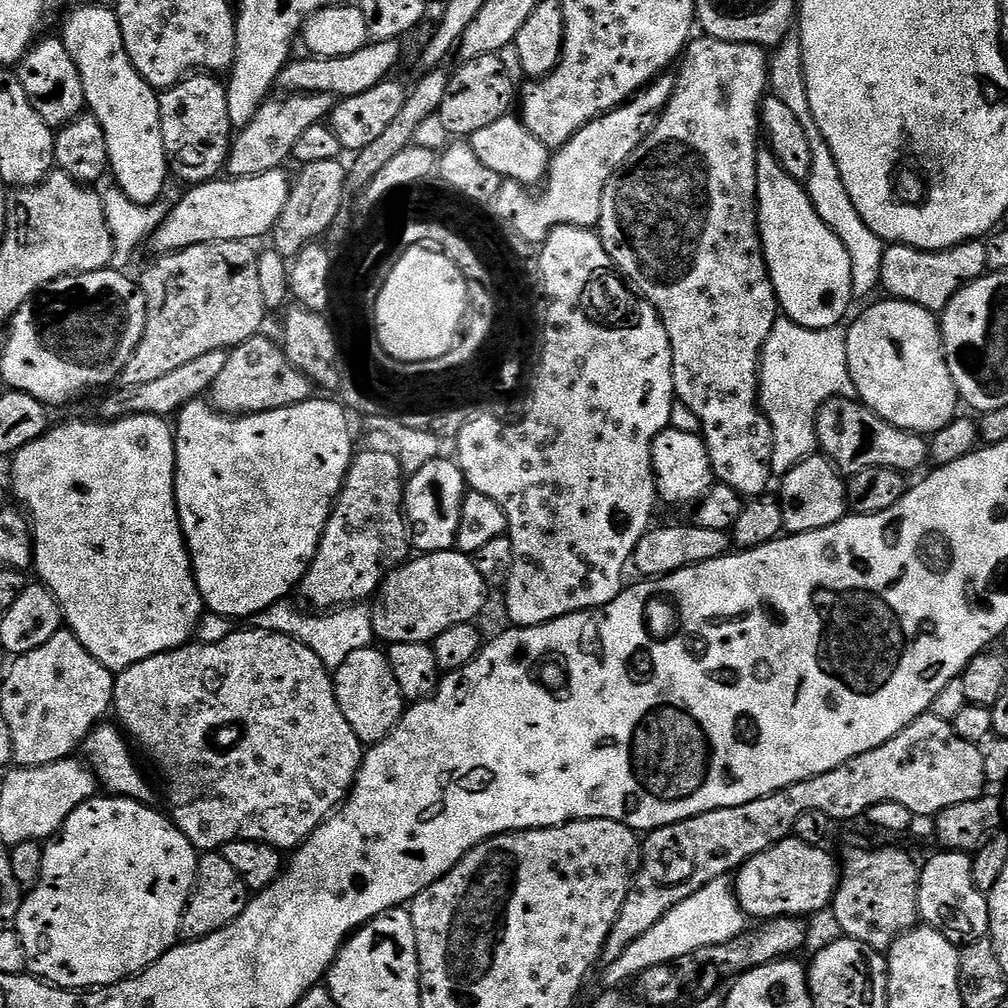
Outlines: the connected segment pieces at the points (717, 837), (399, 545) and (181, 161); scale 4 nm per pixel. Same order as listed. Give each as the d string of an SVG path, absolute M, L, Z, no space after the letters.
M932 715L919 716L898 734L894 734L892 740L866 754L842 762L842 766L826 774L818 774L809 780L791 784L774 794L754 802L746 802L742 806L710 810L647 833L643 837L640 850L640 869L632 880L632 889L626 894L626 902L614 922L614 930L610 930L610 938L606 938L603 963L609 965L622 958L622 954L626 954L626 950L635 940L642 938L642 934L649 932L663 916L670 914L674 906L698 894L702 886L725 879L739 870L750 858L754 858L754 854L762 854L762 850L789 839L794 822L798 822L798 817L806 814L806 810L822 810L822 814L829 816L833 822L840 822L856 820L859 816L861 819L870 810L870 806L878 806L878 802L898 802L906 806L906 810L910 810L913 816L935 817L942 810L946 810L946 806L958 806L958 802L970 802L985 795L986 781L982 770L984 754L981 745L958 738L958 734L952 729L951 719L943 720L940 716Z
M368 448L365 452L357 451L352 457L352 465L348 467L348 477L344 480L344 488L340 492L335 504L332 506L332 513L326 522L326 530L320 539L318 550L314 554L312 564L308 568L308 573L304 575L304 579L300 582L298 596L301 596L308 604L313 604L316 610L335 610L343 608L350 604L359 604L367 601L369 598L375 597L376 590L380 583L388 577L388 575L410 556L410 529L408 521L404 515L404 485L406 483L406 473L400 467L400 460L396 456L395 451L379 452L376 448Z
M193 74L159 93L160 125L168 171L175 179L177 176L184 186L217 179L228 163L234 126L230 122L227 87L216 80L219 79L212 74Z

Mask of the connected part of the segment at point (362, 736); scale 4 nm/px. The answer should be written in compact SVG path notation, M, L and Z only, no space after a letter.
M373 646L354 650L342 666L334 669L336 697L342 714L346 714L346 722L350 722L350 730L358 734L361 744L371 746L382 742L392 734L400 717L406 711L406 701L402 690L398 690L398 681L394 678L394 670L390 670L390 662L379 647Z

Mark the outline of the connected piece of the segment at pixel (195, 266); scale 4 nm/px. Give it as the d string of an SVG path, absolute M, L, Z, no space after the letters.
M231 240L230 242L210 242L209 244L190 246L189 248L183 248L180 252L169 252L155 257L157 260L141 276L138 276L140 293L146 298L146 330L142 334L142 338L130 358L130 362L126 362L124 372L120 375L119 383L123 387L143 386L146 382L154 382L157 378L162 378L173 370L178 370L178 366L186 366L186 362L194 362L194 358L202 358L202 354L228 352L237 348L242 342L249 340L251 336L261 335L263 328L260 327L264 324L266 309L262 302L262 289L258 283L258 252L257 249L254 250L252 248L255 247L249 241Z

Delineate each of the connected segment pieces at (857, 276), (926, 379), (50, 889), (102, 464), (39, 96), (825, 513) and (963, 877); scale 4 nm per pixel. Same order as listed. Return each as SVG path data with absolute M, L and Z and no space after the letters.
M790 34L771 53L768 61L768 86L771 95L778 97L798 118L802 130L806 130L806 142L810 142L812 169L806 181L808 196L812 205L818 210L823 220L828 221L830 230L842 238L842 246L846 246L846 254L850 254L850 270L852 271L852 295L868 296L880 288L882 274L882 258L885 242L878 238L862 222L862 214L854 210L854 202L850 202L850 194L846 194L846 186L842 186L842 174L838 174L838 162L834 162L834 154L830 154L830 146L826 138L822 138L822 130L818 130L818 122L814 122L814 114L810 114L810 98L806 98L806 78L802 62L802 46L799 35Z
M884 298L881 304L870 305L852 325L847 325L846 331L850 378L856 387L857 397L867 408L902 430L921 434L942 430L951 420L957 419L956 407L961 407L962 401L944 357L944 339L940 336L940 325L933 313L905 300Z
M100 794L95 798L78 806L70 818L66 818L64 825L55 837L47 841L44 857L42 858L42 870L36 883L31 885L32 892L23 897L20 909L16 915L14 931L22 938L22 946L26 946L26 958L28 959L28 972L31 975L58 988L69 990L95 990L97 988L108 988L111 984L121 984L129 980L131 976L139 976L145 972L158 958L162 958L181 939L180 923L184 917L184 911L188 900L192 896L192 890L196 886L196 862L198 849L178 830L175 824L163 811L155 812L147 808L147 803L139 800L127 800L124 796L113 796L111 794Z
M127 416L121 420L113 420L111 422L95 422L91 424L88 420L72 420L69 424L60 424L49 427L43 436L39 436L34 442L30 442L26 446L22 446L11 457L12 463L12 492L16 495L15 503L26 513L30 527L32 529L32 559L34 561L34 572L37 572L39 583L49 588L54 594L54 598L60 607L60 613L64 616L64 624L67 631L72 632L78 638L78 642L82 642L82 646L86 646L86 650L90 650L90 654L94 654L94 658L98 658L98 662L102 662L102 666L106 666L114 674L124 672L130 666L134 666L138 662L142 662L146 658L154 658L154 654L162 654L169 652L175 648L182 648L189 643L196 635L196 627L200 624L200 617L204 615L206 609L204 600L200 596L200 591L196 585L196 579L192 573L192 560L188 556L188 543L184 541L184 531L180 525L178 518L178 510L176 509L176 437L174 428L171 423L163 416Z
M37 39L20 63L15 65L14 71L22 82L22 90L26 90L26 98L30 98L30 106L38 110L38 118L52 129L59 130L85 111L82 74L78 74L78 66L74 66L74 58L70 58L70 50L66 50L63 39L44 39Z
M823 454L806 457L779 481L778 499L781 506L783 531L788 534L813 532L834 526L849 515L848 490L839 468Z
M937 851L937 856L929 858L920 868L920 885L918 886L918 906L920 920L927 927L938 930L951 944L963 946L985 939L989 935L990 914L988 913L988 898L985 893L974 886L972 873L972 856L967 852Z

